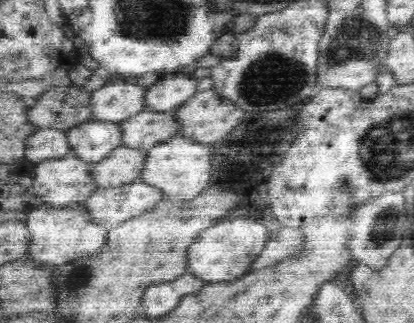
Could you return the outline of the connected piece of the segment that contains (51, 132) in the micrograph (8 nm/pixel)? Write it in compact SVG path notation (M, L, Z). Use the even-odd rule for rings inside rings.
M53 127L39 128L25 145L24 157L37 164L73 154L66 131Z

